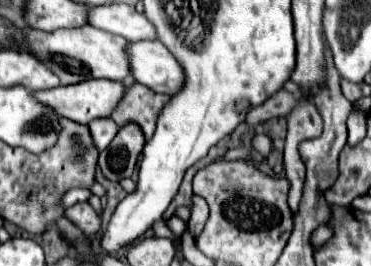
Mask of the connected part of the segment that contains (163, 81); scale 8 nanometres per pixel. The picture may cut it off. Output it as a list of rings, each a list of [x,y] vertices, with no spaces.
[[[159,40],[131,42],[131,74],[147,88],[175,96],[185,86],[185,70]]]

